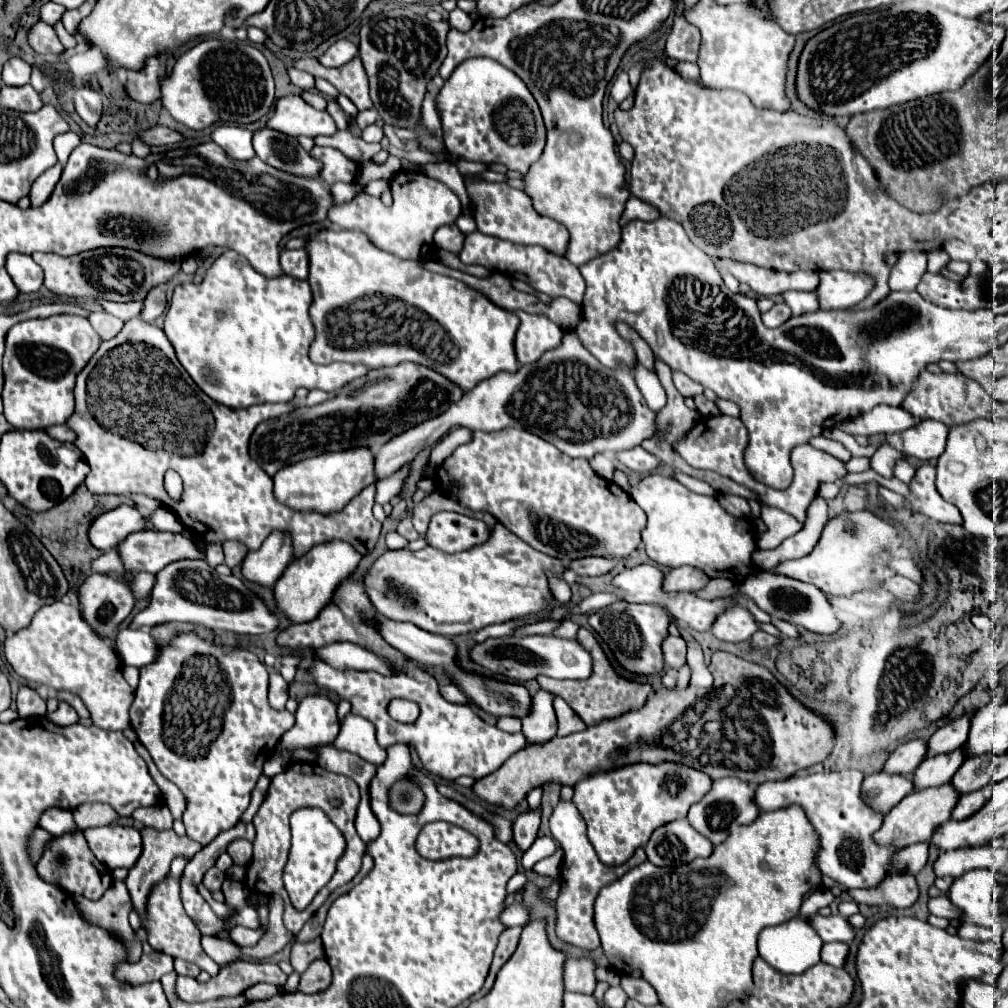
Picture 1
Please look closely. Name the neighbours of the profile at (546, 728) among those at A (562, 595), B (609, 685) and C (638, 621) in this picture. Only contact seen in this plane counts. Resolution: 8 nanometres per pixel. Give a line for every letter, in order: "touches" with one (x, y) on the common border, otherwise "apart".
A: apart
B: touches (547, 691)
C: apart

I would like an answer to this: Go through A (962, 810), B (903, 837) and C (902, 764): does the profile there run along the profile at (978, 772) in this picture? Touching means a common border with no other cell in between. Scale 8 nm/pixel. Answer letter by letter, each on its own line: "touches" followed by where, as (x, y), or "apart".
A: touches (970, 792)
B: touches (955, 789)
C: apart

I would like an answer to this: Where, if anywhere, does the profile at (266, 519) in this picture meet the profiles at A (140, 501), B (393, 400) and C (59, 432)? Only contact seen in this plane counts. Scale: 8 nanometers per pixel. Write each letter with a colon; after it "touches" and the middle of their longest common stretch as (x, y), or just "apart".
A: touches (147, 495)
B: touches (250, 438)
C: touches (71, 430)

